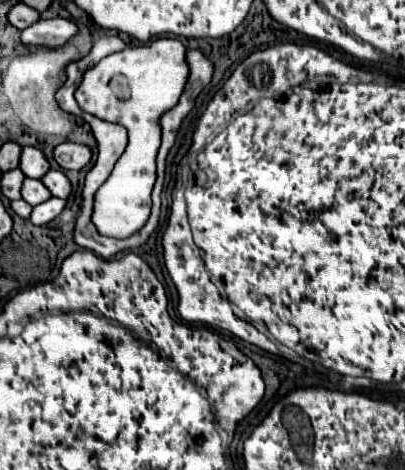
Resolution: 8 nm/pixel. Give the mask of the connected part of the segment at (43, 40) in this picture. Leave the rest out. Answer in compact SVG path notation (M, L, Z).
M66 18L38 20L26 30L22 30L22 42L32 46L60 48L76 34L78 34L78 26L72 20L66 20Z

